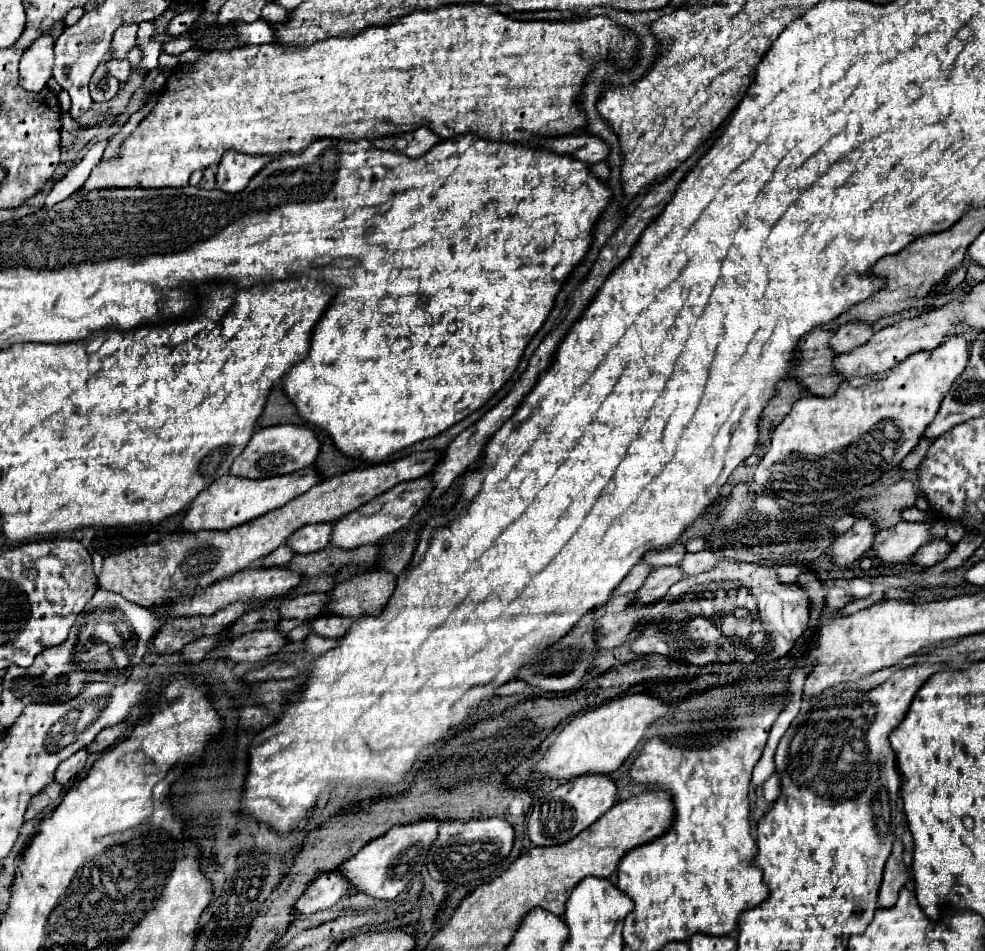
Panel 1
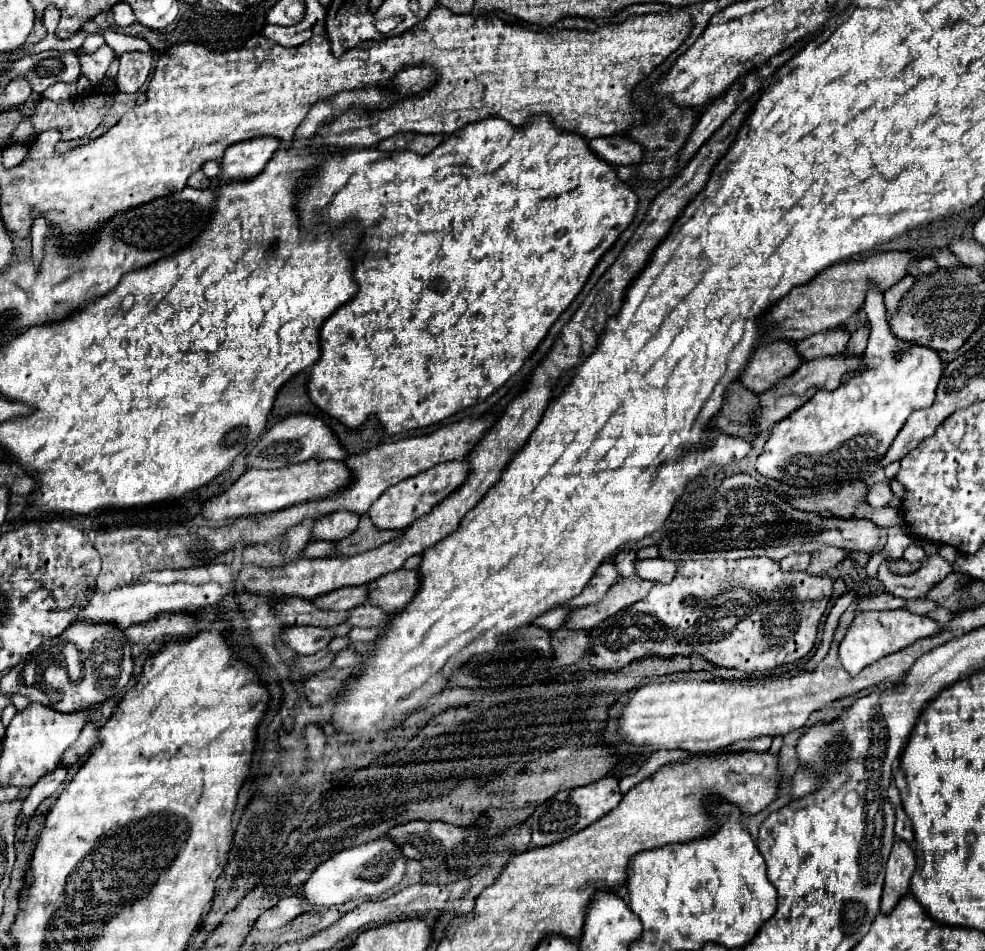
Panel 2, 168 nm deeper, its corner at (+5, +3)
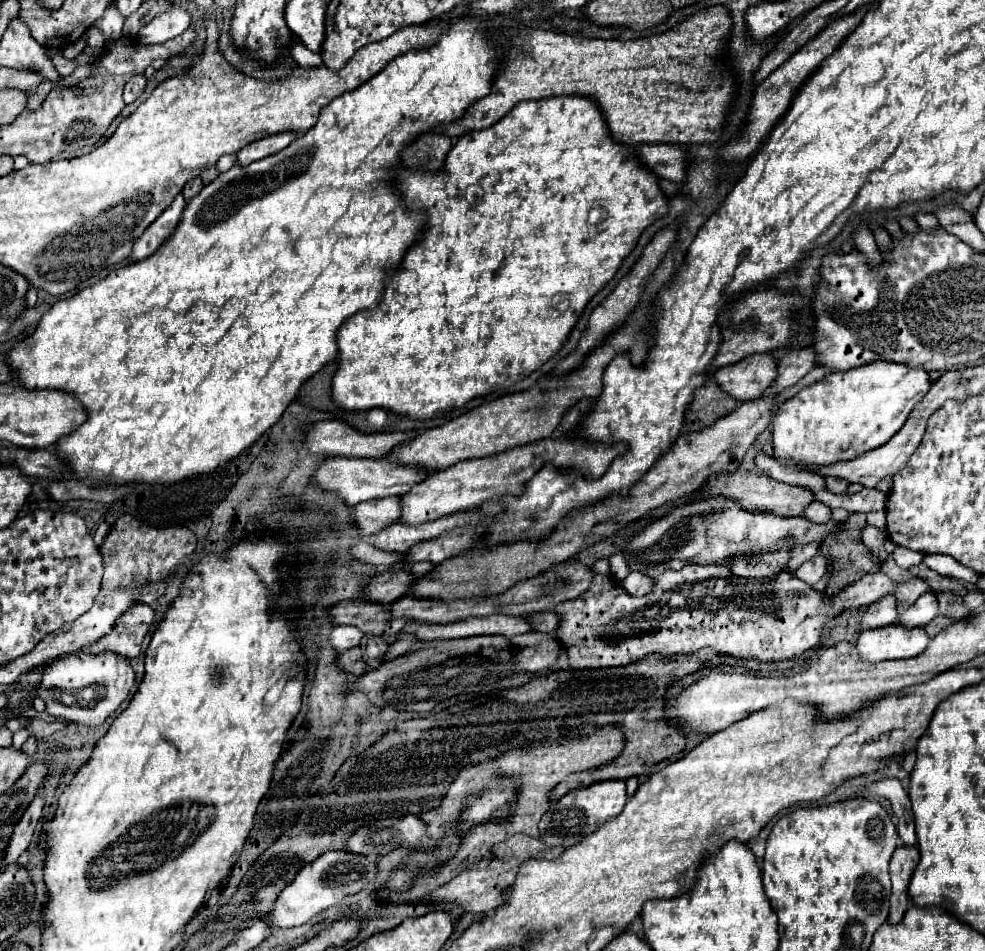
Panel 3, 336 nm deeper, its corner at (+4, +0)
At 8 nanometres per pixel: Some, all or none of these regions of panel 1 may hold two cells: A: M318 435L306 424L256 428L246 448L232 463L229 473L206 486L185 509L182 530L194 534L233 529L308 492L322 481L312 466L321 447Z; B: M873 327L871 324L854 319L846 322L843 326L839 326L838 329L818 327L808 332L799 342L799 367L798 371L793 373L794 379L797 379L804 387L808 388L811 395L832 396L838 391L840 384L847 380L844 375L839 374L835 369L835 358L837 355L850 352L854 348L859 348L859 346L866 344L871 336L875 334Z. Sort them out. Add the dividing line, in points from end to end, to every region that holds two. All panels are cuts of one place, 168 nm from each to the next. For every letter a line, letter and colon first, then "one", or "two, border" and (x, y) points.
A: two, border (311, 466), (302, 467), (289, 473), (255, 479), (231, 475), (229, 472)
B: two, border (835, 329), (828, 343), (837, 354)

